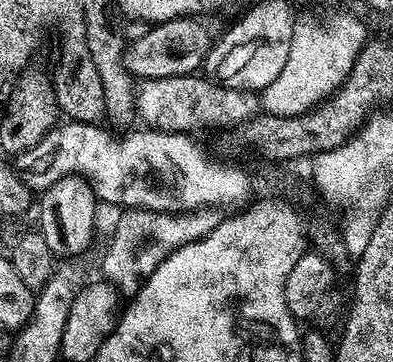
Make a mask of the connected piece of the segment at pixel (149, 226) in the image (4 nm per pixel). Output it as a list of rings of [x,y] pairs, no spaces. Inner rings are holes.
[[[133,207],[119,212],[120,220],[112,231],[112,240],[104,251],[104,260],[100,267],[104,270],[103,278],[113,285],[121,296],[131,297],[140,292],[140,288],[180,247],[197,243],[204,236],[209,235],[216,228],[218,215],[212,209],[192,209],[187,213],[173,213],[170,211],[151,211],[146,207]]]

